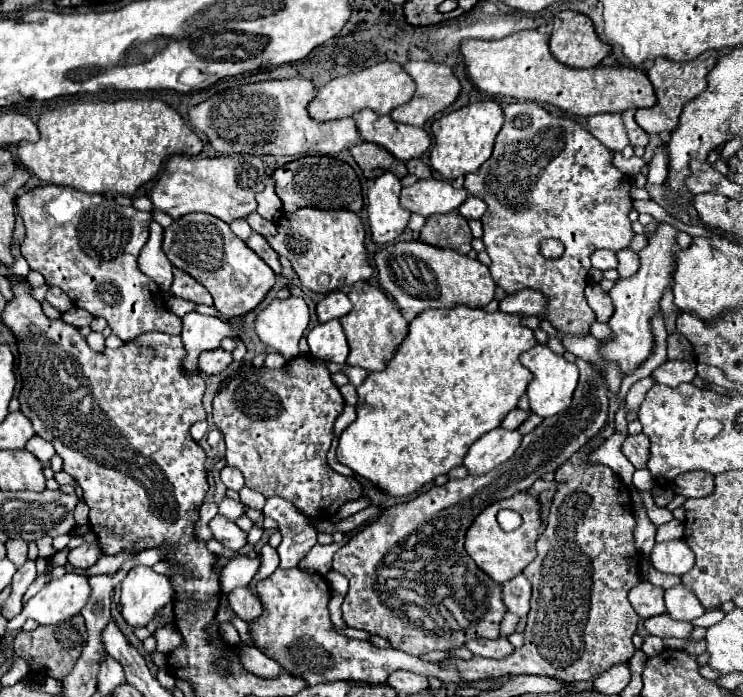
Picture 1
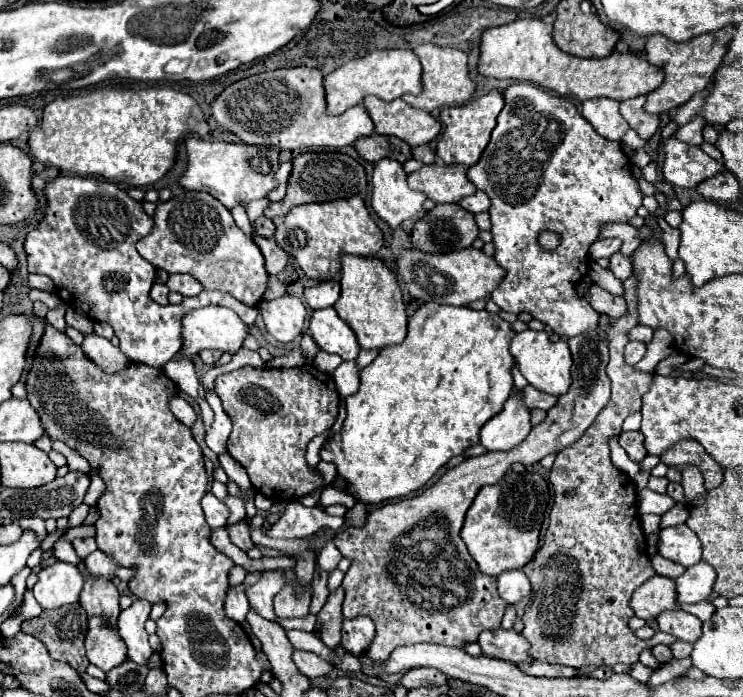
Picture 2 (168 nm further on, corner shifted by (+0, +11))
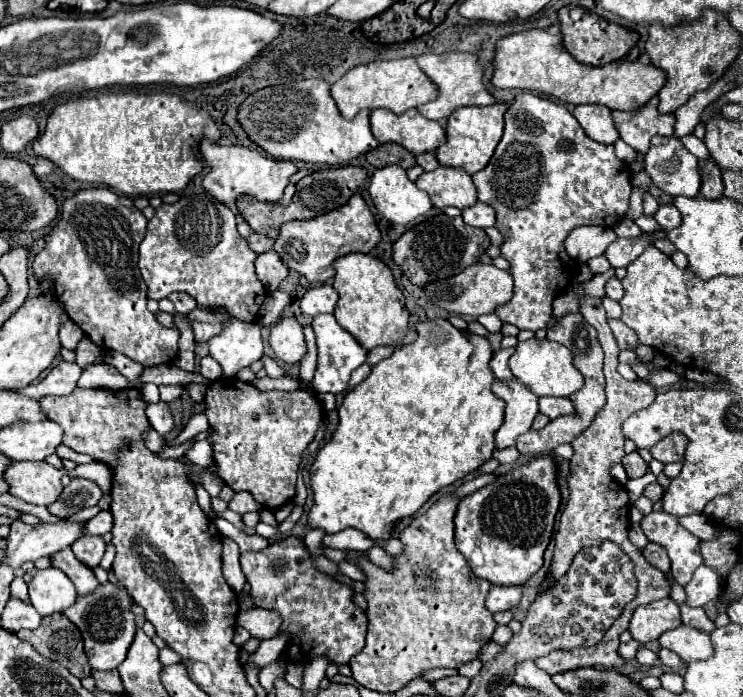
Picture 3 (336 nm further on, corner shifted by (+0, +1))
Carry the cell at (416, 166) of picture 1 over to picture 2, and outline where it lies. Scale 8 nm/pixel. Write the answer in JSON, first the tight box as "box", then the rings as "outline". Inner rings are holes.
{"box":[412,146,436,164],"outline":[[[416,146],[416,148],[412,148],[412,158],[420,160],[422,164],[434,164],[436,162],[436,154],[432,152],[430,146]]]}

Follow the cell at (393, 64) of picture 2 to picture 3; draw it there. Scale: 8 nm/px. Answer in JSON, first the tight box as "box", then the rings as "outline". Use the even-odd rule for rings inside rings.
{"box":[332,58,438,118],"outline":[[[416,58],[400,60],[376,60],[362,66],[354,66],[346,76],[332,84],[332,98],[344,118],[354,118],[364,108],[388,108],[396,114],[402,114],[410,108],[434,100],[438,94],[436,84],[420,70]]]}

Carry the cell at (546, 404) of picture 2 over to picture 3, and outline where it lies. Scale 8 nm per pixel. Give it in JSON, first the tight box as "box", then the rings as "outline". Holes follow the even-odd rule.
{"box":[540,398,574,420],"outline":[[[540,398],[540,412],[554,420],[564,414],[574,414],[574,406],[570,398]]]}

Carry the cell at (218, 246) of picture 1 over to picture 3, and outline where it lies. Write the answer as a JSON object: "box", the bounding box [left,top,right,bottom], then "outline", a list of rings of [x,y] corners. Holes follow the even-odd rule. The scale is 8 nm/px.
{"box":[140,194,266,322],"outline":[[[192,194],[180,198],[176,204],[162,204],[156,208],[154,218],[148,222],[146,238],[140,244],[140,272],[148,286],[148,298],[162,300],[172,292],[190,294],[198,306],[206,310],[224,308],[232,318],[242,322],[254,322],[258,318],[258,308],[266,298],[266,288],[254,272],[256,254],[248,248],[246,240],[236,230],[236,216],[222,202],[210,194]]]}

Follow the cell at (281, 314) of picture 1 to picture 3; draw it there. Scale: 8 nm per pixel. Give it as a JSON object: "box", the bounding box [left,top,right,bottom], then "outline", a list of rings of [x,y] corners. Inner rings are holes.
{"box":[270,318,306,364],"outline":[[[282,318],[272,326],[270,346],[278,360],[298,364],[306,354],[306,340],[302,326],[294,318]]]}

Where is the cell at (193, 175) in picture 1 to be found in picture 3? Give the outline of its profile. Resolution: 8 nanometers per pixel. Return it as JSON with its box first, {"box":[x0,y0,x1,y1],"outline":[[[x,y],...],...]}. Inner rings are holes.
{"box":[200,140,298,202],"outline":[[[202,140],[200,152],[204,156],[204,162],[208,164],[208,172],[202,180],[202,186],[220,202],[234,202],[242,194],[250,194],[266,202],[278,202],[290,182],[290,176],[298,172],[298,166],[294,162],[276,160],[260,150],[250,150],[246,146],[220,146],[210,140]]]}

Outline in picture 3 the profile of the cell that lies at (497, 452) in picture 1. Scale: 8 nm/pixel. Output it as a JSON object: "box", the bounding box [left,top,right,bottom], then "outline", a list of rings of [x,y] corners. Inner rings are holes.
{"box":[492,378,538,448],"outline":[[[518,378],[498,380],[492,384],[492,392],[506,402],[504,424],[496,430],[496,448],[508,448],[516,444],[516,438],[530,430],[534,416],[538,414],[538,396],[522,386]]]}

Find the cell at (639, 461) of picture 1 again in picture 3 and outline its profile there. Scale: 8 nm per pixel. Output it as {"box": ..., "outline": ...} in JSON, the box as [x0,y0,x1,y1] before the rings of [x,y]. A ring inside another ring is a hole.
{"box":[622,452,648,478],"outline":[[[632,452],[632,454],[626,454],[622,458],[622,464],[624,464],[624,470],[628,474],[628,478],[640,478],[648,472],[648,464],[640,458],[638,452]]]}

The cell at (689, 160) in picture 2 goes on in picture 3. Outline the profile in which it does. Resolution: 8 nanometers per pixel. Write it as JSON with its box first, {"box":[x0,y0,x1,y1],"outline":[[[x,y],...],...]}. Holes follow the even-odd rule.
{"box":[644,138,700,196],"outline":[[[652,138],[644,160],[644,172],[652,178],[654,186],[670,196],[696,196],[700,192],[698,158],[692,156],[678,138]]]}

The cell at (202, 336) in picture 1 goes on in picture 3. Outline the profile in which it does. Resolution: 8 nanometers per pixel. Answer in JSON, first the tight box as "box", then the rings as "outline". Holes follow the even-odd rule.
{"box":[208,320,264,378],"outline":[[[232,320],[222,334],[208,340],[208,344],[210,356],[220,362],[226,378],[232,378],[236,370],[250,366],[264,354],[260,326],[254,322]]]}

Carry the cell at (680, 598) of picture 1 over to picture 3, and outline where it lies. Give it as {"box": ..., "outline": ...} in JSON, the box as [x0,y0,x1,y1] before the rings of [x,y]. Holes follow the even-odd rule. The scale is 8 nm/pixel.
{"box":[684,564,720,606],"outline":[[[702,564],[684,590],[688,596],[688,606],[704,606],[720,596],[720,576],[716,574],[716,570]]]}

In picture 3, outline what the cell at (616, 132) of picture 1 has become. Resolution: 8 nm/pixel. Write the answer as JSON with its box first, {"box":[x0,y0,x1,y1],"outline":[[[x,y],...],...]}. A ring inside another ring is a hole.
{"box":[574,104,618,144],"outline":[[[582,104],[574,110],[576,120],[580,122],[582,130],[602,144],[614,144],[618,140],[618,132],[614,128],[610,108],[600,104]]]}

